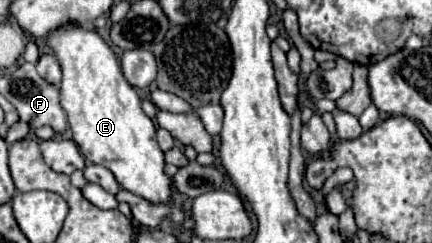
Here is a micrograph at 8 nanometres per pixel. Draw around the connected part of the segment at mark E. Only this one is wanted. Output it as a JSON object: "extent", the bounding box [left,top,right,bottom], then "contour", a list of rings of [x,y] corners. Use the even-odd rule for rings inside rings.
{"extent":[46,23,172,203],"contour":[[[78,23],[50,31],[46,43],[62,67],[60,103],[84,157],[110,169],[122,189],[152,203],[168,203],[172,181],[164,173],[164,153],[156,141],[156,127],[142,111],[138,93],[124,79],[110,45],[94,29]]]}

